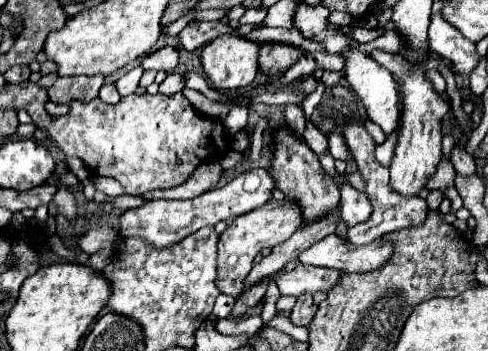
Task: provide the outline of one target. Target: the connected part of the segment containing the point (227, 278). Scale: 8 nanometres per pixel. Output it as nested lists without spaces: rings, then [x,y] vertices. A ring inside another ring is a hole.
[[[275,199],[267,201],[267,205],[253,209],[241,217],[237,217],[219,237],[219,259],[217,259],[217,281],[215,285],[219,287],[221,293],[237,297],[239,293],[243,293],[243,277],[247,277],[247,273],[253,267],[255,257],[263,251],[263,249],[271,249],[277,243],[287,241],[295,229],[299,229],[301,225],[301,213],[299,207],[293,201],[283,201],[283,205],[279,205]]]

